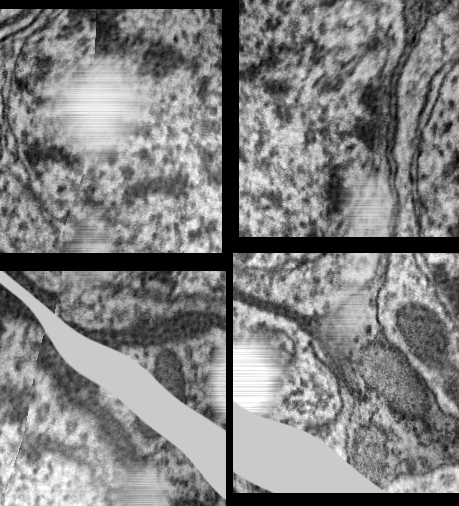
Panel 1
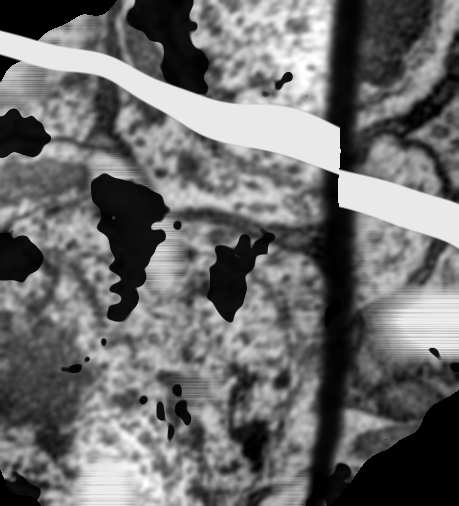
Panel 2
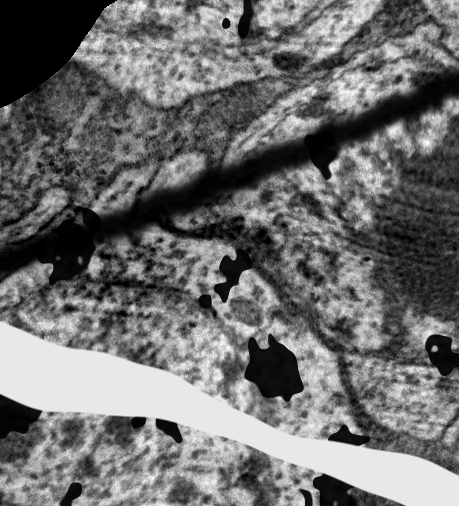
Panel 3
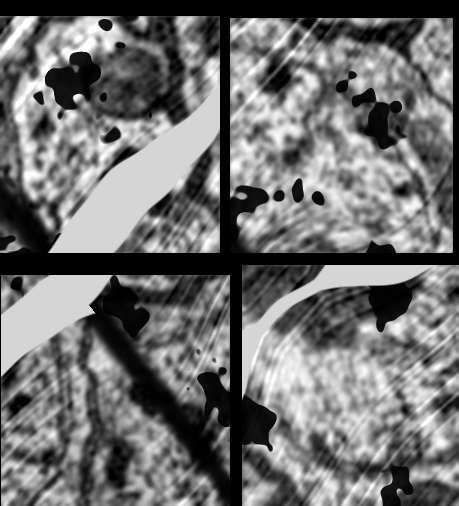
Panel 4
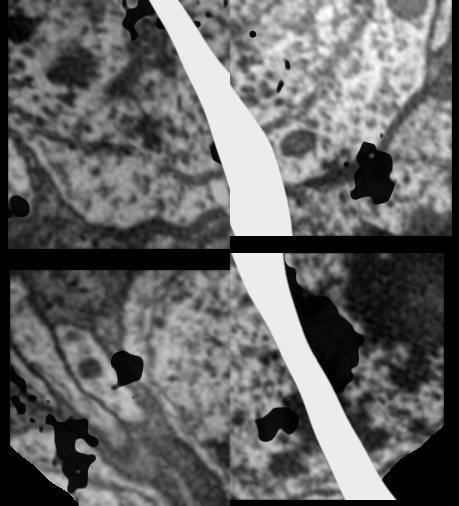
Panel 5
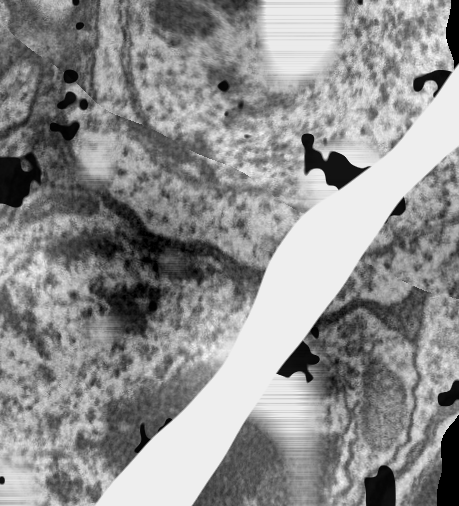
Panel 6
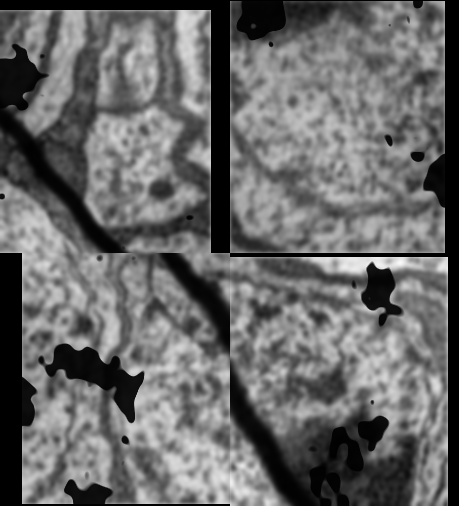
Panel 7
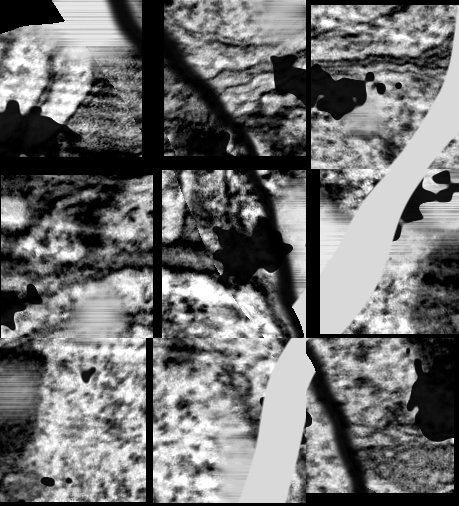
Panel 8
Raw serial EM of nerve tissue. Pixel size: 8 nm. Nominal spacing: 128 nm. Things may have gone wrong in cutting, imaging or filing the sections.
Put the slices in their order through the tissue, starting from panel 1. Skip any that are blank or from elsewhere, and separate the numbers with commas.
1, 4, 2, 7, 8, 6, 3, 5

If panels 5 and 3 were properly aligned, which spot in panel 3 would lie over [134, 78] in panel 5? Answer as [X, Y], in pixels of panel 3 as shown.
[74, 429]

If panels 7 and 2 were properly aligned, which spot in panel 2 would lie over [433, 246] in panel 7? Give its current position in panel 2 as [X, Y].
[131, 129]

